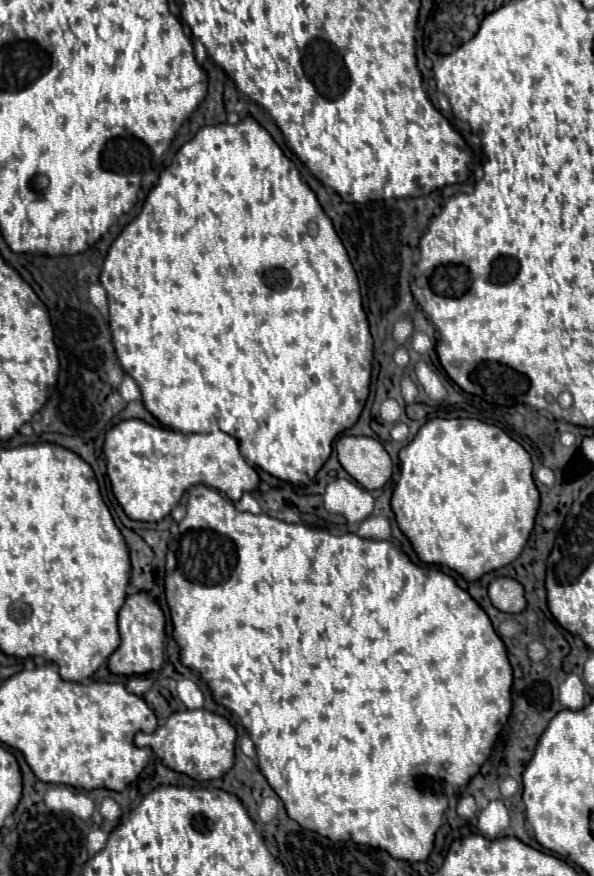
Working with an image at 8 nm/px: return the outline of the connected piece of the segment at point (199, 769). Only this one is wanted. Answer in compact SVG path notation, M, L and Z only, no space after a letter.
M204 708L200 710L182 710L174 712L162 726L158 726L152 734L138 732L134 744L138 748L150 746L154 754L162 760L162 764L178 774L184 774L192 780L214 780L226 774L234 764L234 742L236 730L218 714L212 714Z

